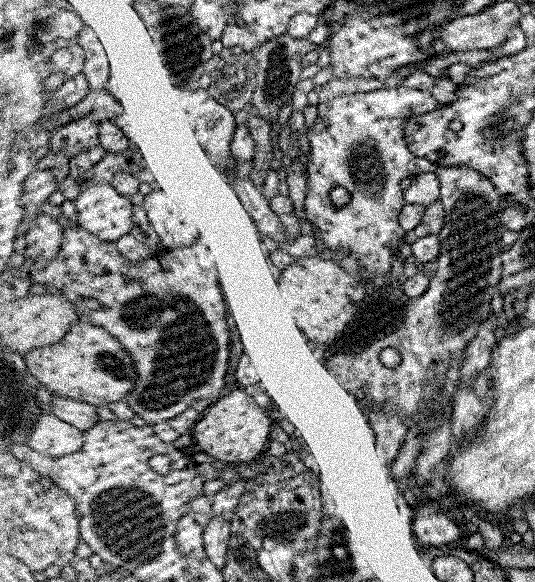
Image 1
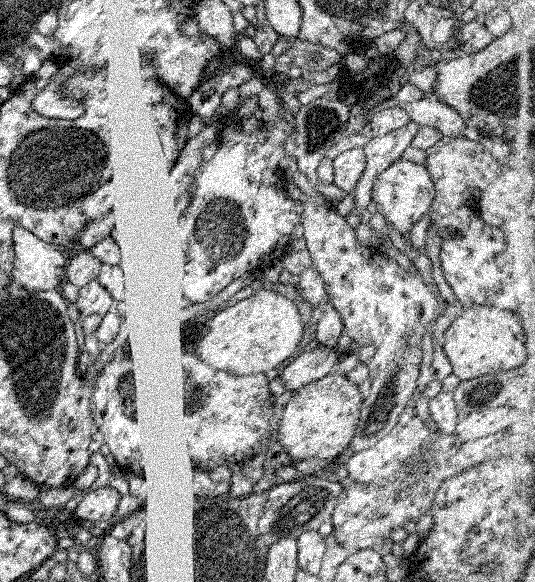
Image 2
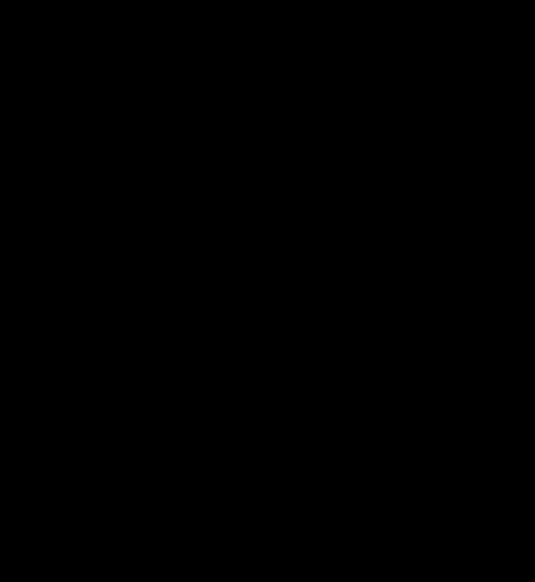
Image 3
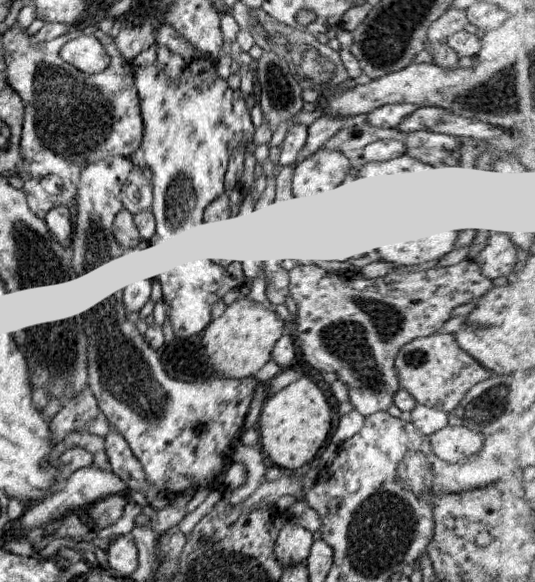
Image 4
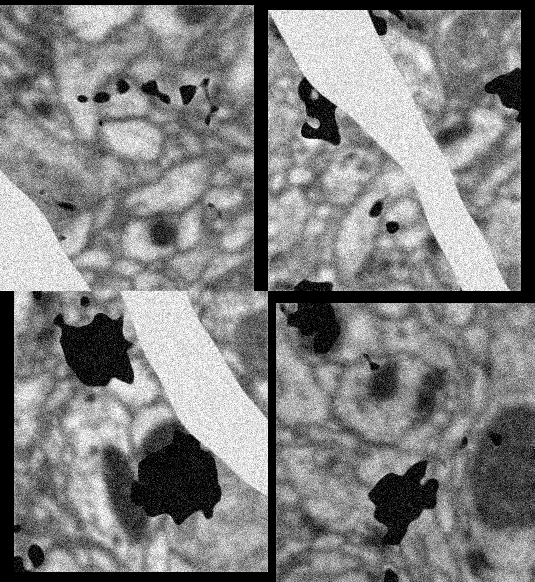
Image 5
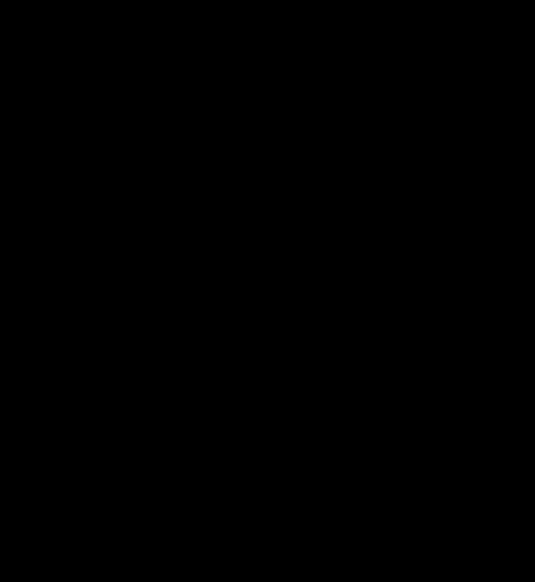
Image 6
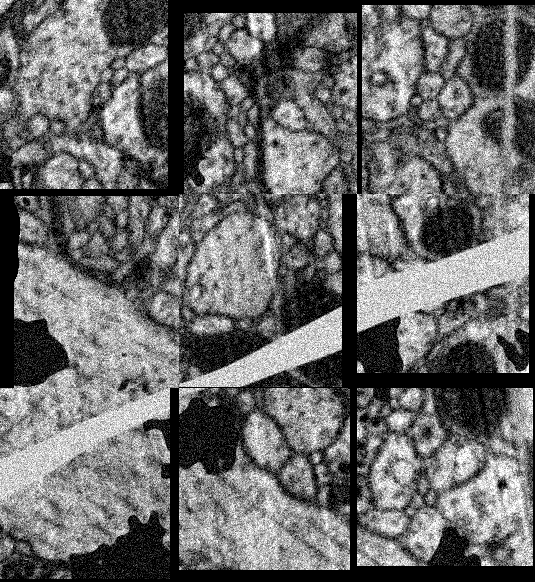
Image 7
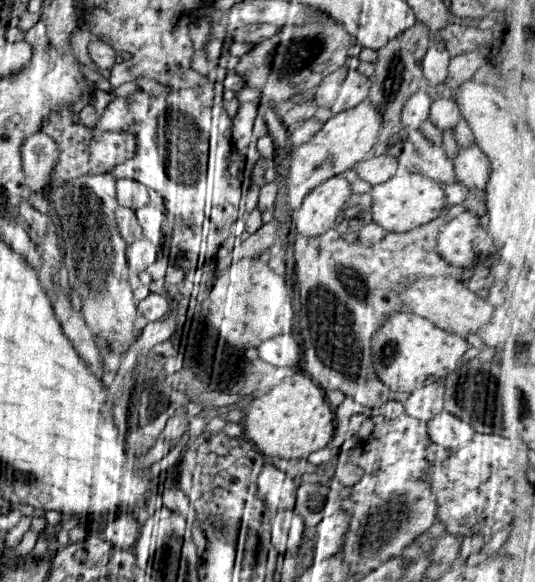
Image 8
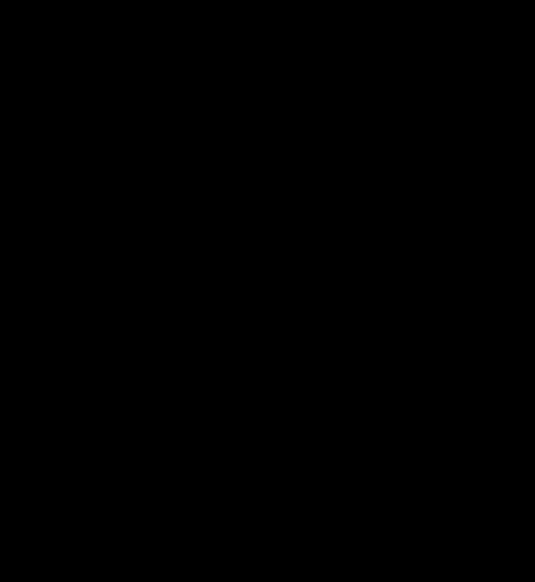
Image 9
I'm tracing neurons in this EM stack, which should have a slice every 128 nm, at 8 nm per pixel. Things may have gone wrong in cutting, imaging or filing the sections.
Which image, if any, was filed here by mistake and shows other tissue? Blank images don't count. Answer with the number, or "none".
5

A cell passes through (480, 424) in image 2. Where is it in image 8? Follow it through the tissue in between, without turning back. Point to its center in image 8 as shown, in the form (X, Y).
(447, 430)

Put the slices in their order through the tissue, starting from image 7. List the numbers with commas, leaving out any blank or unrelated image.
7, 8, 1, 4, 2

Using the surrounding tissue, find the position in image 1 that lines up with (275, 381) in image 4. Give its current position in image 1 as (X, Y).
(254, 394)

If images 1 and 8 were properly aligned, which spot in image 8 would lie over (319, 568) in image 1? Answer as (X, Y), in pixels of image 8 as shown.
(179, 556)

